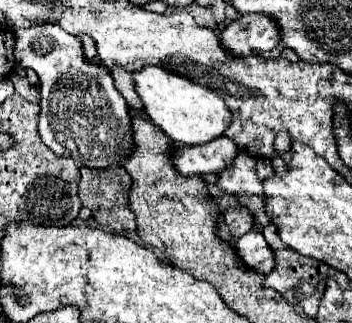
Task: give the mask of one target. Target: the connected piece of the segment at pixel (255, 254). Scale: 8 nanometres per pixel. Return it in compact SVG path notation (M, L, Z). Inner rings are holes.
M250 231L250 233L242 235L240 239L234 239L232 247L236 249L236 255L248 269L252 269L256 273L264 273L264 275L268 275L268 271L272 271L274 255L260 231Z

